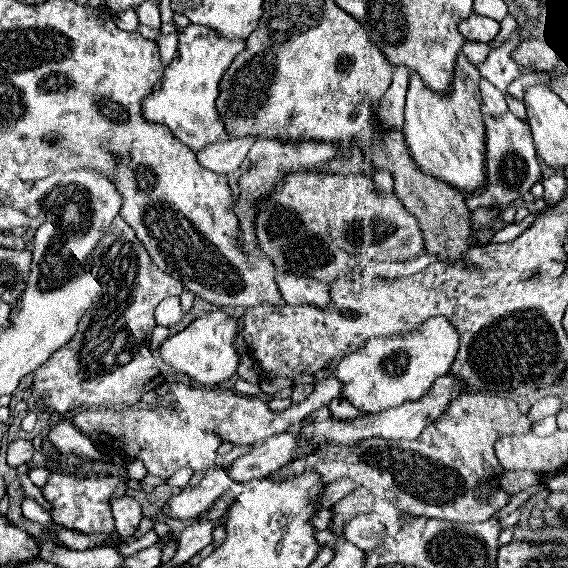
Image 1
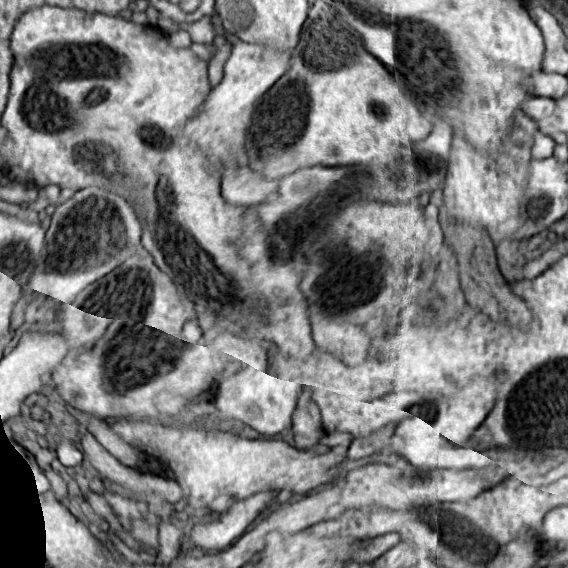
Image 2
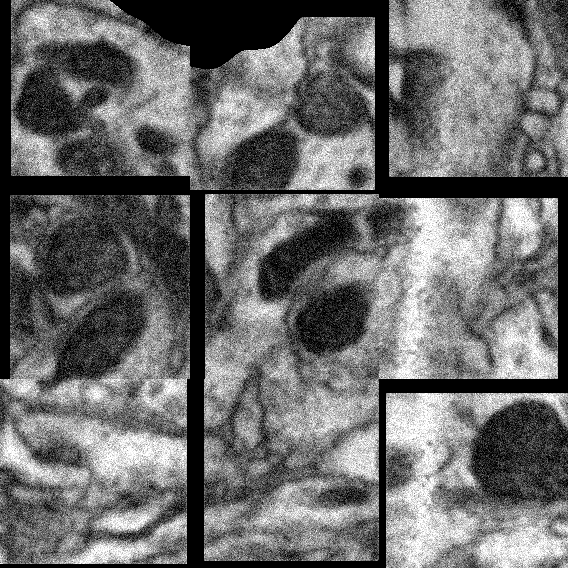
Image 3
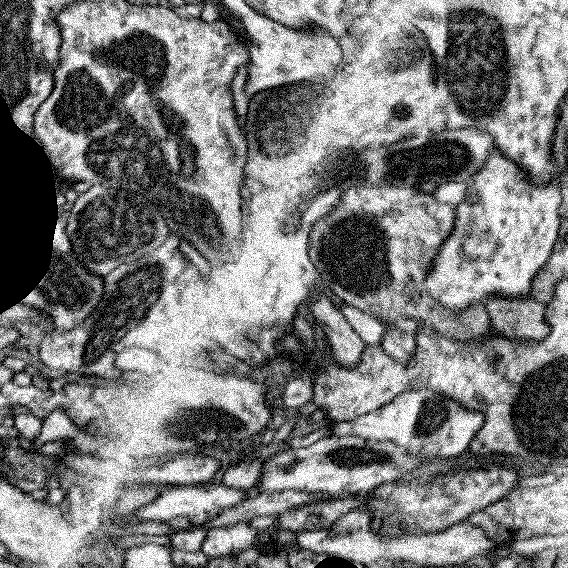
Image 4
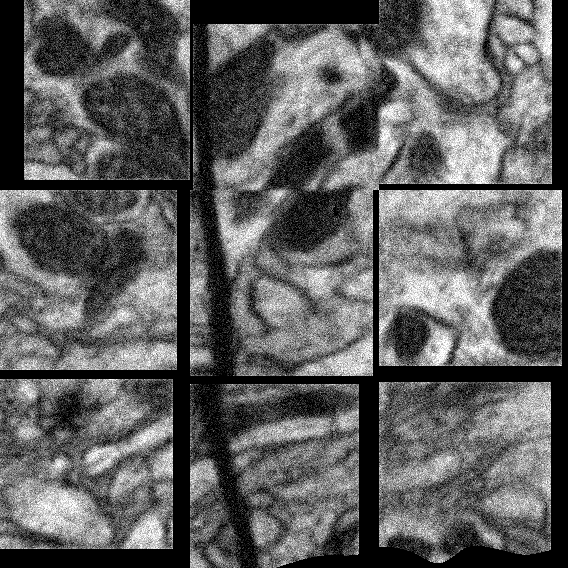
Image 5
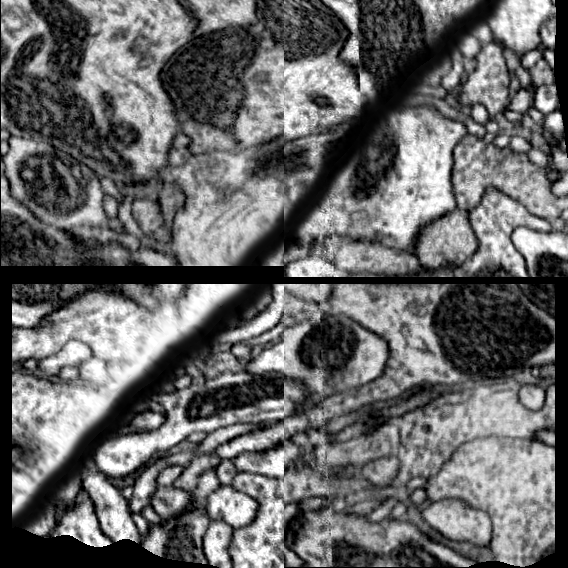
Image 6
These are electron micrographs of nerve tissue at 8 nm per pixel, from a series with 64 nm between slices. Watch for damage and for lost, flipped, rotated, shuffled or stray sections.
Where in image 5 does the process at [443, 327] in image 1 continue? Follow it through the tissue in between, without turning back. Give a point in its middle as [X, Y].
[409, 343]

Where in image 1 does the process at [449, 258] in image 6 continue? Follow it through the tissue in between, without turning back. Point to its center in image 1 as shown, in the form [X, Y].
[306, 70]

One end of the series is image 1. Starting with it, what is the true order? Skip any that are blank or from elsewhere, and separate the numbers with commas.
1, 2, 3, 4, 5, 6

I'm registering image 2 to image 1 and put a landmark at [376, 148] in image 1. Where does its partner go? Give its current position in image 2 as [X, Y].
[423, 185]

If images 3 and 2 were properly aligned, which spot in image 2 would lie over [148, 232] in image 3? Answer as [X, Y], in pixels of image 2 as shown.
[148, 210]

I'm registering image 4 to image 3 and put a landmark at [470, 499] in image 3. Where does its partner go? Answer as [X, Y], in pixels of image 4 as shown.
[507, 456]

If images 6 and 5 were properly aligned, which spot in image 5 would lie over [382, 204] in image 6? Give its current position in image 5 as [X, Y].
[435, 199]

